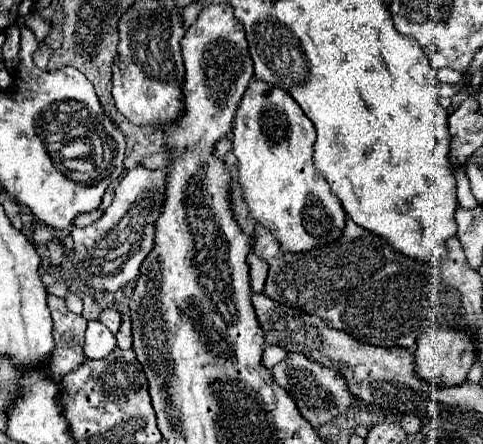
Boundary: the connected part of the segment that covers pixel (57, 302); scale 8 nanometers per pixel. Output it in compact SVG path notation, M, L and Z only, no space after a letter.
M49 295L47 301L49 311L53 315L53 339L55 339L55 351L53 357L49 359L47 371L53 375L53 379L61 381L67 373L75 371L85 361L83 343L87 319L83 315L71 313L61 297Z

